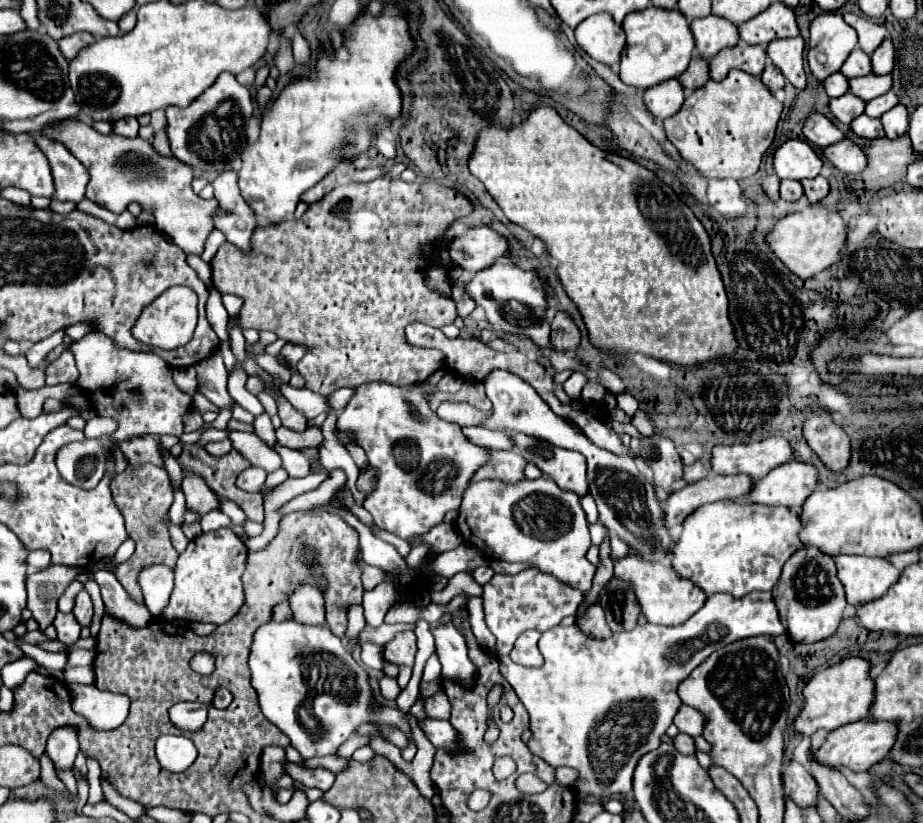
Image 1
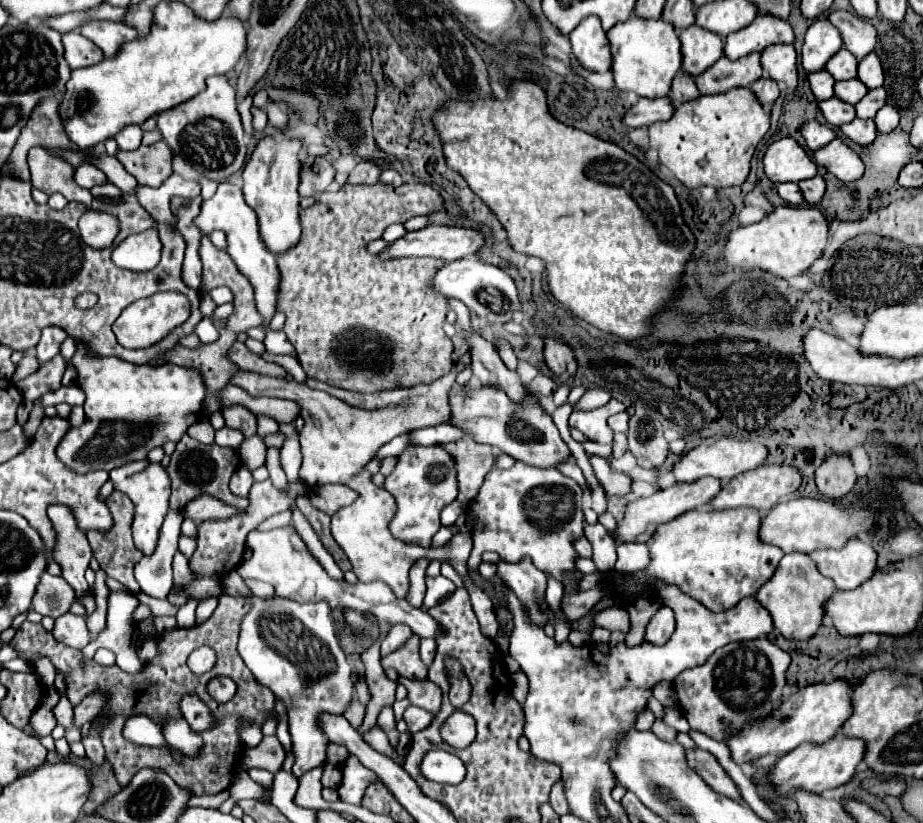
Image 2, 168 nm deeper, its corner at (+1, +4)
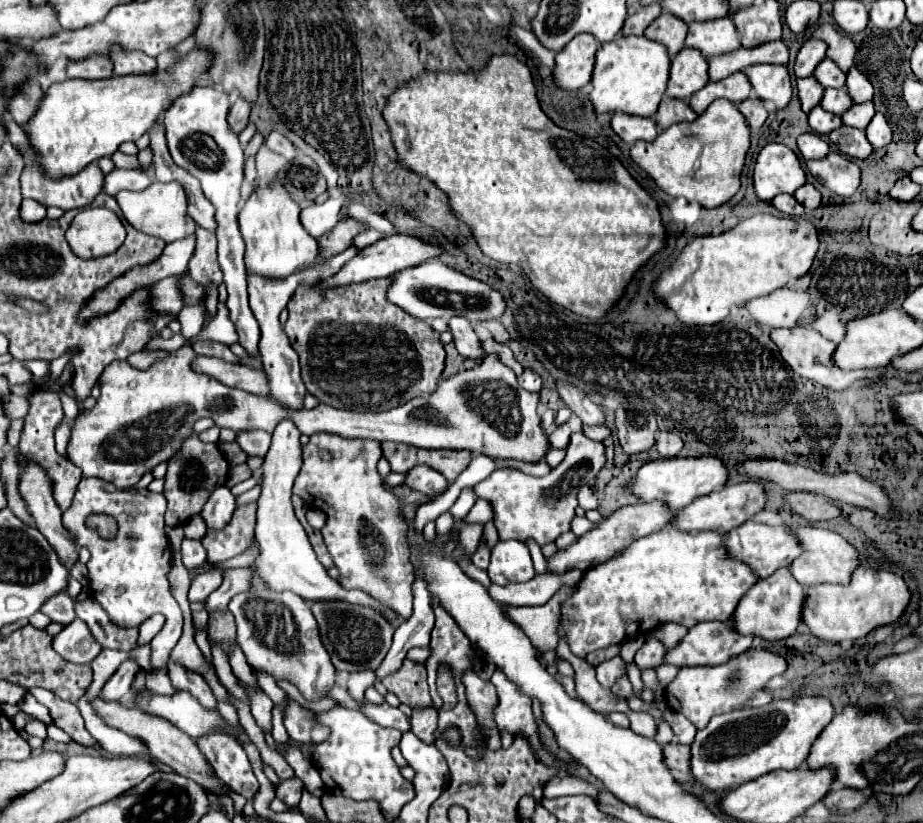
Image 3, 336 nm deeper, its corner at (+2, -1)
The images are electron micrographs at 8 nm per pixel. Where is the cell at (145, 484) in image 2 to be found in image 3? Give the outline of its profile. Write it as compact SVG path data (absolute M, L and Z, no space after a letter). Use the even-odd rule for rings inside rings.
M90 477L90 479L82 479L80 481L72 505L62 515L64 527L72 529L72 533L76 535L76 543L80 547L88 547L90 553L92 553L92 557L88 561L90 595L102 605L102 609L108 613L110 621L116 627L120 627L120 629L135 627L143 619L147 619L156 613L164 613L166 621L172 623L172 639L166 639L166 655L164 655L162 663L166 663L172 647L178 643L178 639L182 635L182 611L180 611L176 599L172 597L170 585L168 585L168 579L166 579L166 573L168 573L170 561L172 561L172 551L170 551L166 533L164 533L166 523L160 521L160 515L164 515L164 511L166 511L166 497L162 493L150 493L148 489L116 489L116 491L108 491L108 481L100 481L96 477ZM90 513L108 513L108 515L116 517L118 535L112 541L106 541L98 533L94 533L90 527L86 527L86 517Z

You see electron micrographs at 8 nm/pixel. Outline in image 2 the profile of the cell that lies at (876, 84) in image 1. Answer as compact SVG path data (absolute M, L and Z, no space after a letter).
M857 78L845 80L845 82L835 82L833 90L835 90L837 98L841 98L843 102L849 102L849 104L857 104L867 94L865 84L861 84Z

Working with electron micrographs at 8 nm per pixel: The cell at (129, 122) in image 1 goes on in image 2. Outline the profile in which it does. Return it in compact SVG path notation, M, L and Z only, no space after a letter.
M129 126L115 136L115 142L121 150L135 150L141 146L141 136L143 136L141 126Z

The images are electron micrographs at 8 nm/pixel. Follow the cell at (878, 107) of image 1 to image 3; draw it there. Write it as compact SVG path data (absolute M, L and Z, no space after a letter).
M866 101L866 103L860 103L860 105L852 105L852 109L848 109L842 115L842 121L844 121L844 125L858 127L858 129L866 129L868 123L872 121L874 113L876 113L874 103L872 101Z

